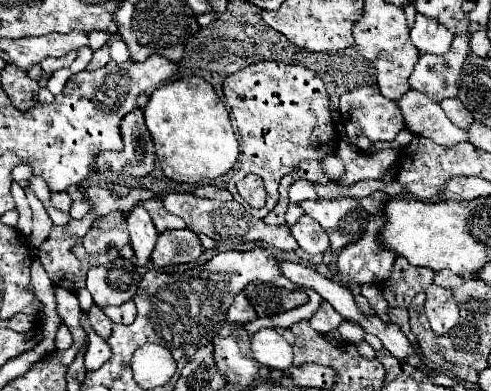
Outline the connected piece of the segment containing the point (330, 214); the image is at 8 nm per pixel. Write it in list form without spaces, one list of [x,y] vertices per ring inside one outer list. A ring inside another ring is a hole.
[[[355,198],[337,200],[305,200],[301,202],[305,214],[315,218],[323,230],[329,234],[330,247],[323,255],[323,262],[331,262],[331,254],[343,246],[355,242],[365,232],[369,214],[363,210],[361,202]]]

